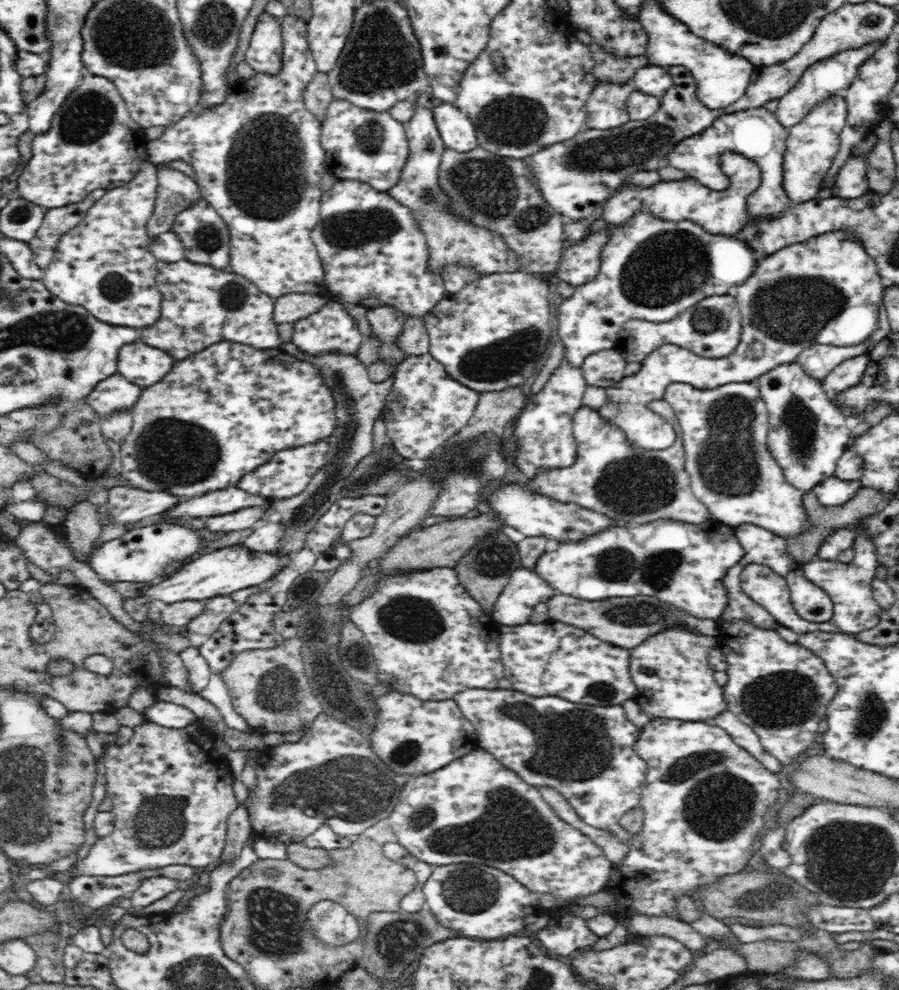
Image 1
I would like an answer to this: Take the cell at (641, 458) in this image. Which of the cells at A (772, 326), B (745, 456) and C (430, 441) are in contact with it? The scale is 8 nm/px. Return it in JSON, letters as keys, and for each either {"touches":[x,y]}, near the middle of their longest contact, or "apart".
{"A":{"touches":[651,410]},"B":{"touches":[684,458]},"C":"apart"}

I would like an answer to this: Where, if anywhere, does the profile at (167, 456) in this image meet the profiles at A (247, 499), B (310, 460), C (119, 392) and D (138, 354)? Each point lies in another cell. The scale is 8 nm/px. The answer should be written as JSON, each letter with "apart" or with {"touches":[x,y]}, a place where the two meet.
{"A":{"touches":[210,491]},"B":{"touches":[276,452]},"C":{"touches":[137,399]},"D":{"touches":[162,378]}}

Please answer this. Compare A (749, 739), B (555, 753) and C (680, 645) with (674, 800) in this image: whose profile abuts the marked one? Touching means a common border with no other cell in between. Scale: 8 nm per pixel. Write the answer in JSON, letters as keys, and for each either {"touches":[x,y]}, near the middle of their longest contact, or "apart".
{"A":{"touches":[740,746]},"B":{"touches":[643,761]},"C":{"touches":[678,719]}}

